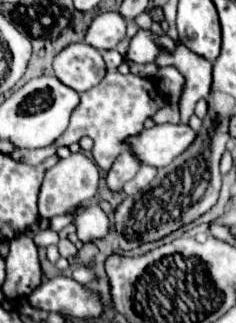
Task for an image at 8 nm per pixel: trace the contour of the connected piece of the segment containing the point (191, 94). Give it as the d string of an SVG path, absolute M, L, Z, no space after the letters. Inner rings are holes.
M180 45L174 55L158 57L156 63L158 65L174 65L184 75L186 83L184 83L184 91L180 97L180 115L182 115L182 123L188 123L198 99L206 97L210 91L212 63L204 57L198 57L184 45Z

